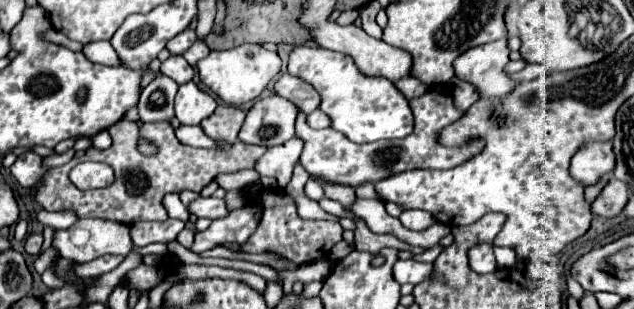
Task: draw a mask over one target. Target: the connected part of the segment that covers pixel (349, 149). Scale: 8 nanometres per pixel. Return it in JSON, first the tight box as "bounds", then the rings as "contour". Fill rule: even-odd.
{"bounds":[297,88,483,188],"contour":[[[433,88],[425,96],[419,96],[419,98],[411,100],[409,104],[411,104],[411,110],[415,114],[413,134],[409,134],[407,138],[401,138],[401,140],[381,140],[381,142],[371,142],[371,144],[355,144],[333,128],[313,130],[307,126],[305,114],[299,112],[297,136],[305,140],[305,148],[303,148],[299,162],[309,172],[309,176],[313,176],[321,182],[357,188],[361,184],[367,184],[367,182],[375,184],[375,182],[385,180],[389,176],[395,176],[395,174],[401,174],[407,170],[417,170],[417,168],[447,170],[447,168],[459,166],[469,156],[477,154],[477,150],[481,150],[483,142],[469,142],[469,144],[461,146],[461,150],[459,148],[445,148],[437,142],[437,132],[443,126],[447,126],[449,122],[455,122],[457,118],[461,118],[461,114],[463,114],[453,106],[453,98],[451,98],[449,90],[445,94],[443,88]],[[459,154],[461,154],[461,160],[459,160]]]}

